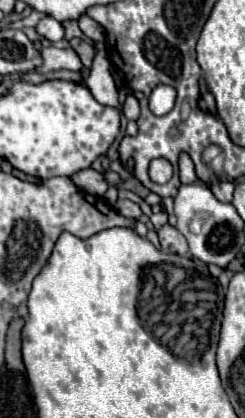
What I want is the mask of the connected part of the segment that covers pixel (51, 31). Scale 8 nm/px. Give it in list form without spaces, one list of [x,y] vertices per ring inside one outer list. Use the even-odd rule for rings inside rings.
[[[45,16],[35,28],[37,28],[39,36],[43,36],[43,38],[47,38],[47,40],[51,40],[51,42],[59,42],[59,40],[65,36],[63,24],[59,24],[57,20],[53,20],[51,16]]]

